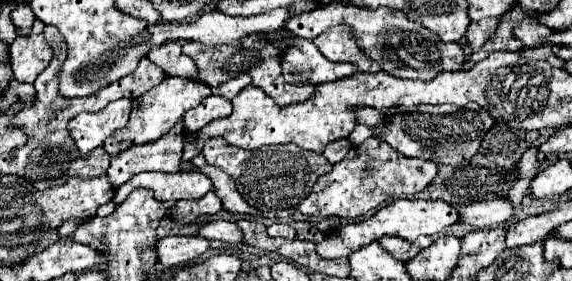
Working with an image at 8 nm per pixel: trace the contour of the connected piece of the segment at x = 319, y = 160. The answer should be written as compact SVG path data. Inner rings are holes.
M214 137L212 141L208 141L208 145L204 145L202 155L206 157L208 165L226 171L238 183L238 191L244 195L246 203L250 203L256 209L262 209L268 221L290 225L296 221L298 201L302 201L310 193L312 185L320 175L332 169L324 155L300 149L296 145L272 145L268 155L268 149L244 151L228 145L220 137Z

